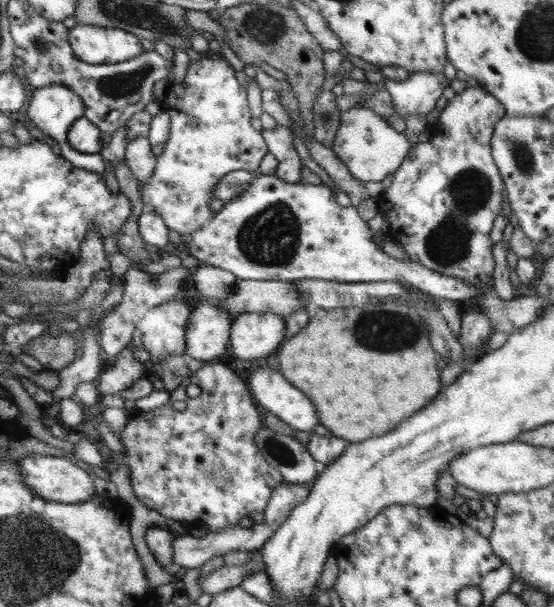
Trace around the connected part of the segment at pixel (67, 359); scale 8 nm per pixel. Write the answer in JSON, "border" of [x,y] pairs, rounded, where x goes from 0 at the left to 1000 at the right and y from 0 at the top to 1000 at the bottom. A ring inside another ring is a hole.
{"border":[[[117,547],[105,552],[70,552],[38,573],[40,583],[69,593],[81,610],[105,611],[139,591],[137,560]]]}

